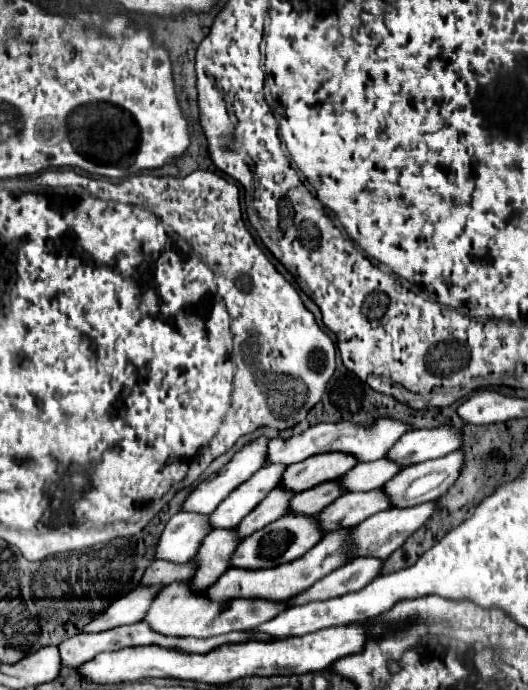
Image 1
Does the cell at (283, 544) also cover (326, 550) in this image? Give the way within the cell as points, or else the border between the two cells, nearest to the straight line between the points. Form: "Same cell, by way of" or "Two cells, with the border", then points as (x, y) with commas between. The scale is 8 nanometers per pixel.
Two cells, with the border (232, 567), (255, 570), (275, 568), (277, 565), (293, 562), (304, 556), (310, 548), (319, 544), (325, 533)

